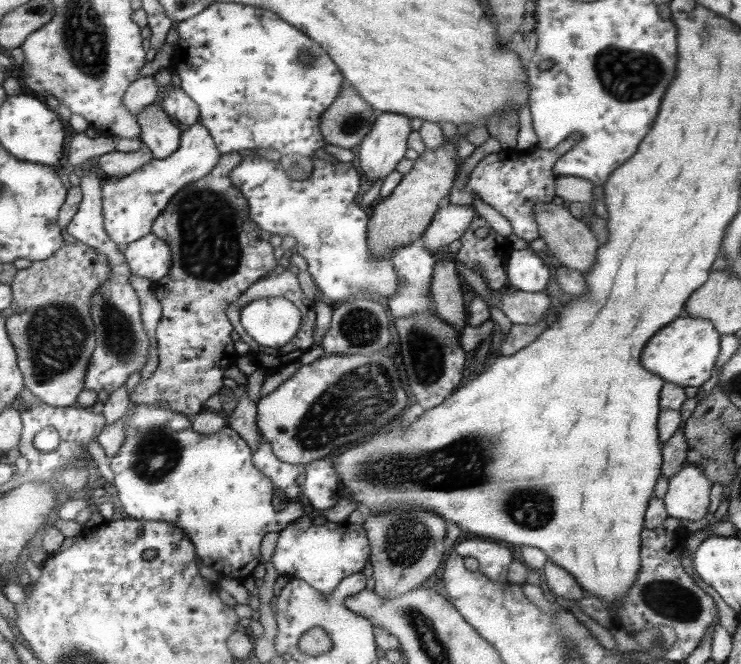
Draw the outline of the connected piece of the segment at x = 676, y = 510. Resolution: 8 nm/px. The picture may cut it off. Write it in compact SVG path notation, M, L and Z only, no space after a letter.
M688 465L669 479L664 497L667 515L684 520L702 520L710 508L712 484L704 476L703 469Z

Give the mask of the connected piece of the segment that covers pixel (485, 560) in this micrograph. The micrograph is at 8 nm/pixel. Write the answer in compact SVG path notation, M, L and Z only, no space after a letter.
M464 540L455 546L454 551L463 558L476 558L479 571L491 580L507 582L508 568L512 564L512 552L508 548L482 540Z

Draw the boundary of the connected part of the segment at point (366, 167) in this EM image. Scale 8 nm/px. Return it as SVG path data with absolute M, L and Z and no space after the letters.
M384 112L376 119L375 125L368 136L360 143L358 150L358 167L364 176L370 181L386 179L392 175L406 156L407 140L411 134L411 117L396 112Z

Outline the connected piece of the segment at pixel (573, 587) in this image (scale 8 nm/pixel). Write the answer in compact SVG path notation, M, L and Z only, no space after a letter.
M548 560L543 568L544 578L550 591L561 600L579 601L588 596L576 579L563 568Z

